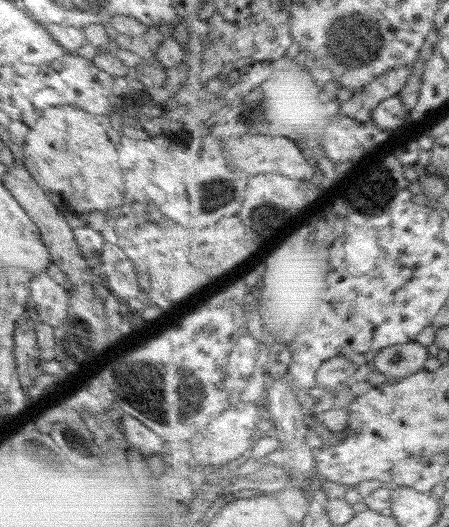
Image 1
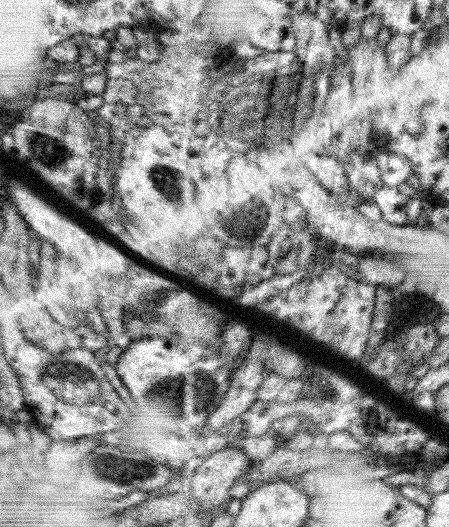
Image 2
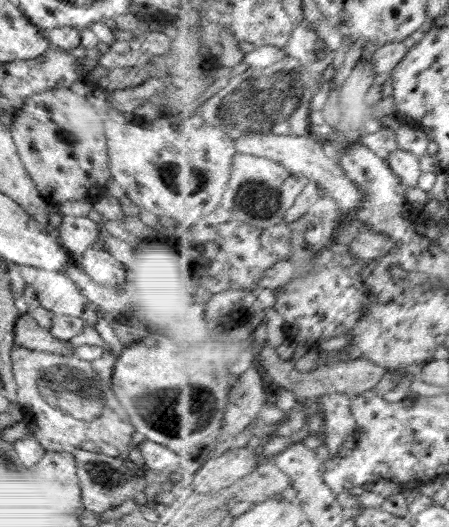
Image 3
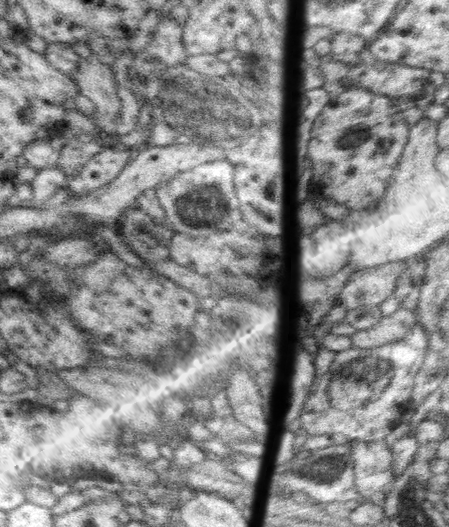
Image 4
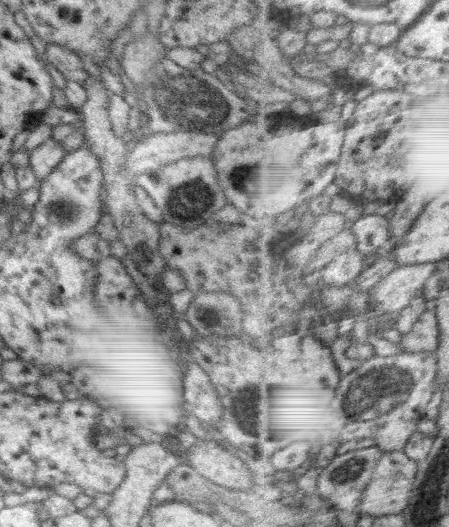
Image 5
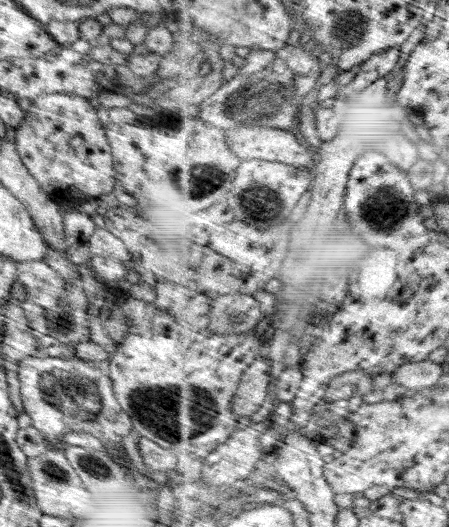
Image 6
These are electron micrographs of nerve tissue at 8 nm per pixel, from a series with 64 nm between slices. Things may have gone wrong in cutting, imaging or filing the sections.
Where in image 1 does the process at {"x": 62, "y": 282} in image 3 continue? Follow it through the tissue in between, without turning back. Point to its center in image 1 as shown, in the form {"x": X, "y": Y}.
{"x": 47, "y": 299}

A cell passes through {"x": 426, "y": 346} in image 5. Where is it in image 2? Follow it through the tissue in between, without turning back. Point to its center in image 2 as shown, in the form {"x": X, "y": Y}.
{"x": 33, "y": 326}

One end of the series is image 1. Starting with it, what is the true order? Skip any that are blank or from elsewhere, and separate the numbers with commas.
1, 6, 5, 3, 4, 2

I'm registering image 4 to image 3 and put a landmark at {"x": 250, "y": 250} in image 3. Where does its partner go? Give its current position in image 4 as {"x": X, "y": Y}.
{"x": 214, "y": 259}

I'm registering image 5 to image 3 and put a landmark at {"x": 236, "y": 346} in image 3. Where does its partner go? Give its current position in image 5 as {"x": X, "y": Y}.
{"x": 212, "y": 346}

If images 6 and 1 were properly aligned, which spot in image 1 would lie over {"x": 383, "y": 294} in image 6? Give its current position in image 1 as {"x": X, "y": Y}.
{"x": 369, "y": 272}

